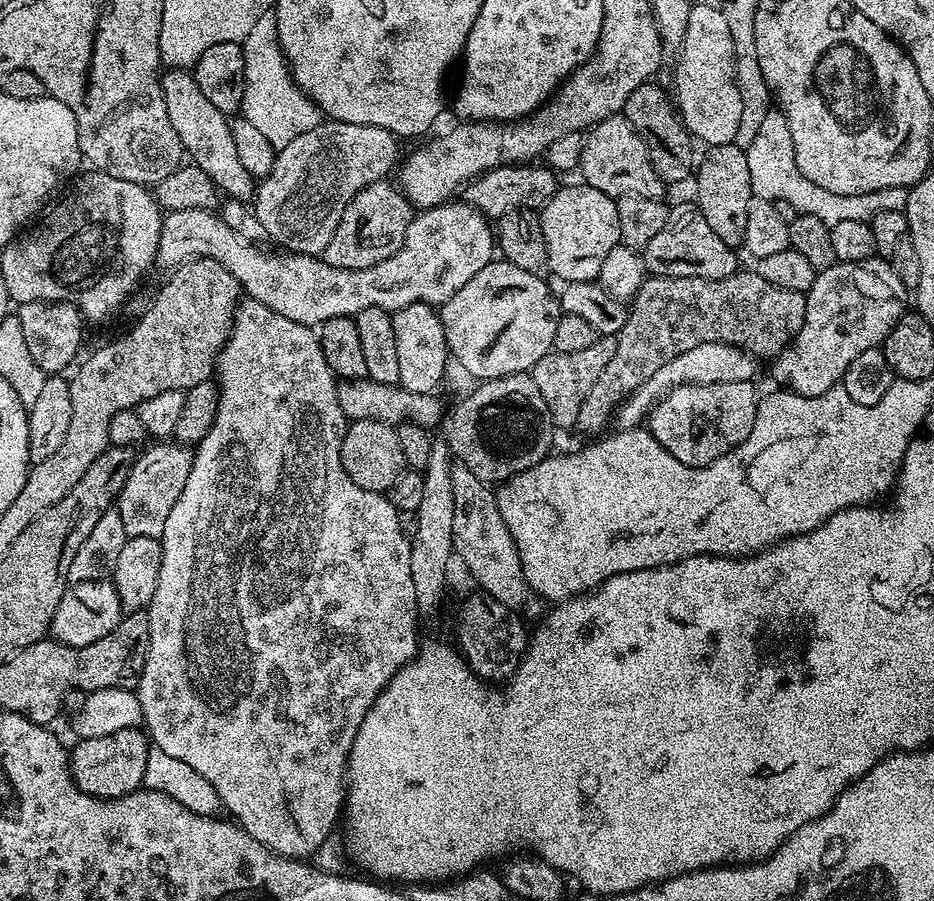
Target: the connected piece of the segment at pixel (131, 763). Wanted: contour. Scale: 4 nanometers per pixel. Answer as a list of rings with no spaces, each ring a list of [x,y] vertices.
[[[139,727],[120,729],[96,740],[83,740],[70,748],[70,771],[77,788],[87,796],[112,800],[137,791],[144,783],[150,740]]]

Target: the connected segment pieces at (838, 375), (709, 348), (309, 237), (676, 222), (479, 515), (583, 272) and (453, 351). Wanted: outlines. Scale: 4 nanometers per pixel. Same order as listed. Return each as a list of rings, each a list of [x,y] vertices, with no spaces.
[[[880,256],[852,263],[839,261],[821,269],[811,290],[805,295],[802,327],[792,344],[773,361],[772,374],[775,380],[782,383],[779,385],[802,396],[821,396],[843,379],[850,362],[862,351],[877,348],[883,343],[906,311],[906,296],[908,290],[902,286],[902,280],[894,273],[891,263]]]
[[[718,342],[703,343],[694,346],[694,350],[686,350],[686,354],[678,354],[678,358],[670,358],[666,366],[658,366],[638,390],[634,390],[628,399],[616,409],[614,420],[621,429],[639,428],[645,423],[646,417],[652,408],[659,402],[660,397],[672,388],[683,384],[713,384],[714,382],[742,382],[755,381],[757,357],[734,344],[719,344]]]
[[[325,119],[318,126],[314,126],[314,130],[306,130],[306,134],[298,134],[298,138],[294,138],[294,142],[290,142],[282,149],[275,153],[273,168],[263,179],[255,185],[254,188],[254,211],[258,218],[258,222],[265,227],[265,234],[269,241],[277,240],[281,245],[281,249],[289,252],[300,252],[304,256],[320,256],[326,246],[330,246],[330,238],[334,238],[334,230],[338,226],[338,218],[342,214],[342,210],[346,210],[346,206],[354,198],[354,194],[358,194],[366,186],[370,186],[376,180],[383,180],[389,174],[388,171],[395,169],[398,164],[398,156],[396,160],[396,144],[397,137],[385,128],[376,126],[362,126],[354,122],[342,122],[341,120]]]
[[[692,202],[673,203],[669,207],[666,226],[662,226],[662,230],[658,230],[658,234],[646,242],[642,255],[645,269],[654,276],[721,280],[730,278],[738,270],[737,249],[722,242],[722,238],[714,234],[714,229],[706,223],[706,218],[702,218],[702,210]]]
[[[462,466],[452,469],[452,490],[454,492],[454,518],[452,519],[452,550],[468,567],[472,580],[483,595],[502,602],[510,610],[517,610],[534,593],[524,580],[520,555],[512,535],[506,530],[502,516],[498,514],[493,489],[487,483]]]
[[[577,182],[569,188],[561,187],[555,192],[547,206],[539,209],[539,214],[542,222],[542,238],[546,238],[549,273],[553,277],[556,275],[560,282],[595,281],[602,270],[602,262],[605,261],[606,254],[610,254],[610,250],[614,250],[616,245],[621,243],[616,200],[602,194],[602,190],[594,190],[594,186]]]
[[[493,258],[439,309],[451,359],[455,363],[457,360],[473,376],[473,381],[497,380],[516,372],[528,372],[543,355],[553,351],[554,330],[558,330],[562,313],[557,297],[548,289],[548,282],[526,274],[526,270],[518,270],[508,260]]]

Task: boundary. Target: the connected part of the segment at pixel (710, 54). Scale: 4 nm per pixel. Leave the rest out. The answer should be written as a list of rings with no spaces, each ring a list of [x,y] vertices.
[[[693,3],[678,55],[674,104],[680,119],[704,146],[733,143],[741,121],[742,103],[735,81],[734,43],[730,38],[727,14],[723,7]]]

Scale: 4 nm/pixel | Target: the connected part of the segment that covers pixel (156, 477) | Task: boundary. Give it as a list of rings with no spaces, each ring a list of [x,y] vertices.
[[[156,442],[153,448],[137,455],[132,461],[132,469],[124,483],[124,489],[118,497],[118,511],[122,518],[125,537],[155,536],[164,532],[166,518],[182,494],[182,486],[186,486],[186,478],[190,474],[193,449],[188,446],[171,448],[168,442]]]

